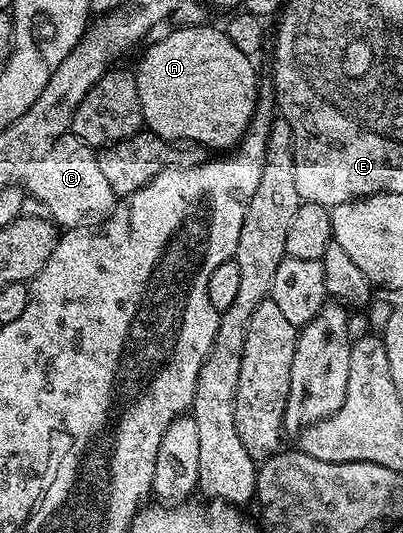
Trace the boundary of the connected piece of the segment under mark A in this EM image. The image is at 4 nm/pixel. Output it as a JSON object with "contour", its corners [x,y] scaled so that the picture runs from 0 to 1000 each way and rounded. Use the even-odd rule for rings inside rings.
{"contour":[[[432,51],[429,60],[414,62],[402,75],[385,77],[352,101],[350,114],[335,126],[345,199],[355,206],[357,238],[407,263],[471,263],[509,278],[568,281],[596,272],[618,242],[628,210],[638,205],[638,128],[623,107],[603,101],[603,94],[591,94],[556,56],[529,51]]]}

